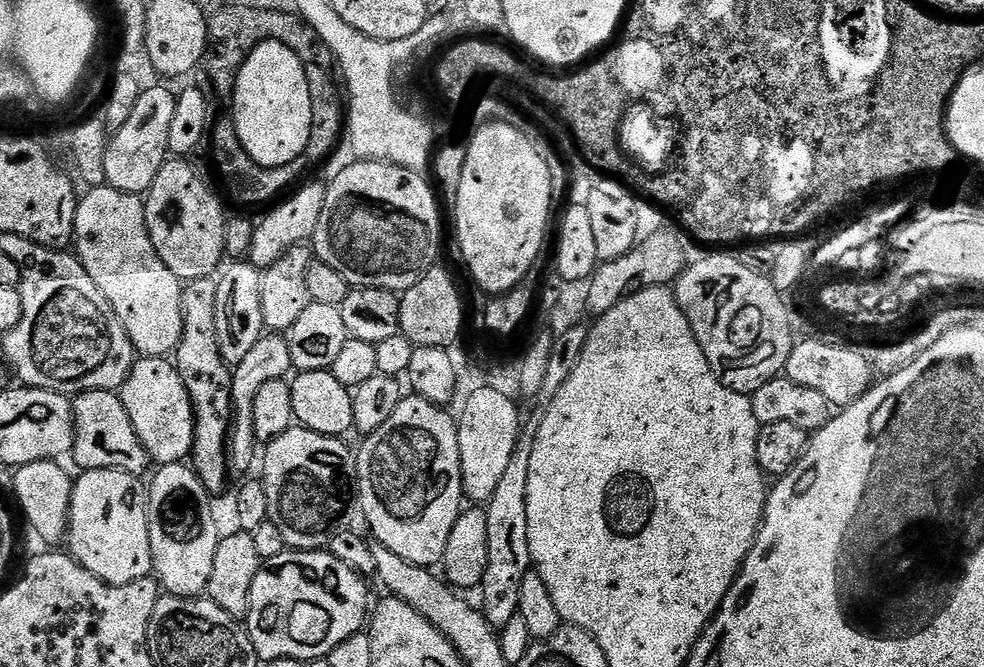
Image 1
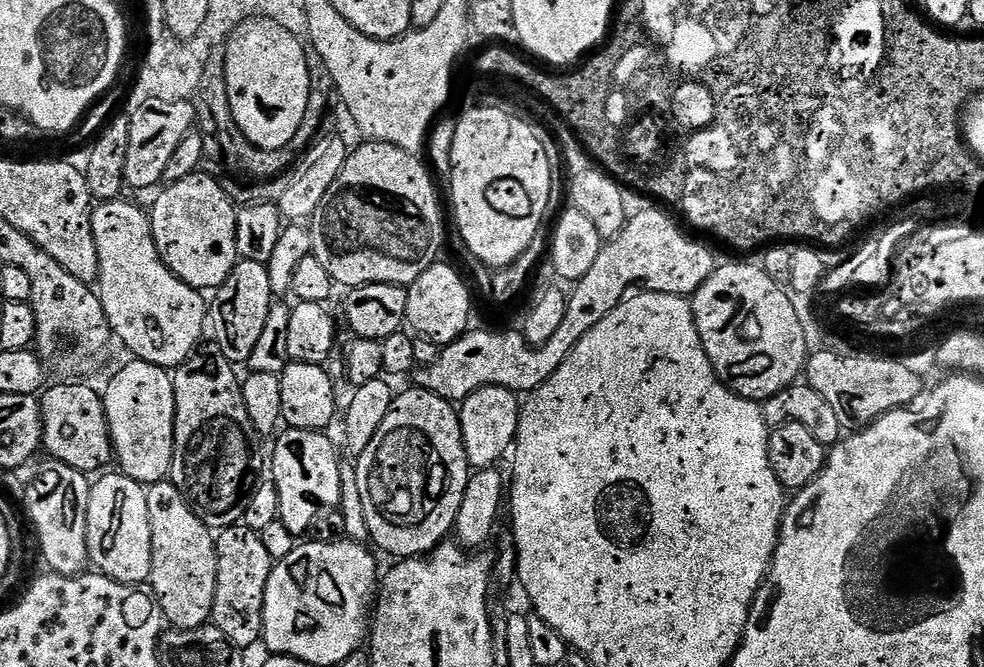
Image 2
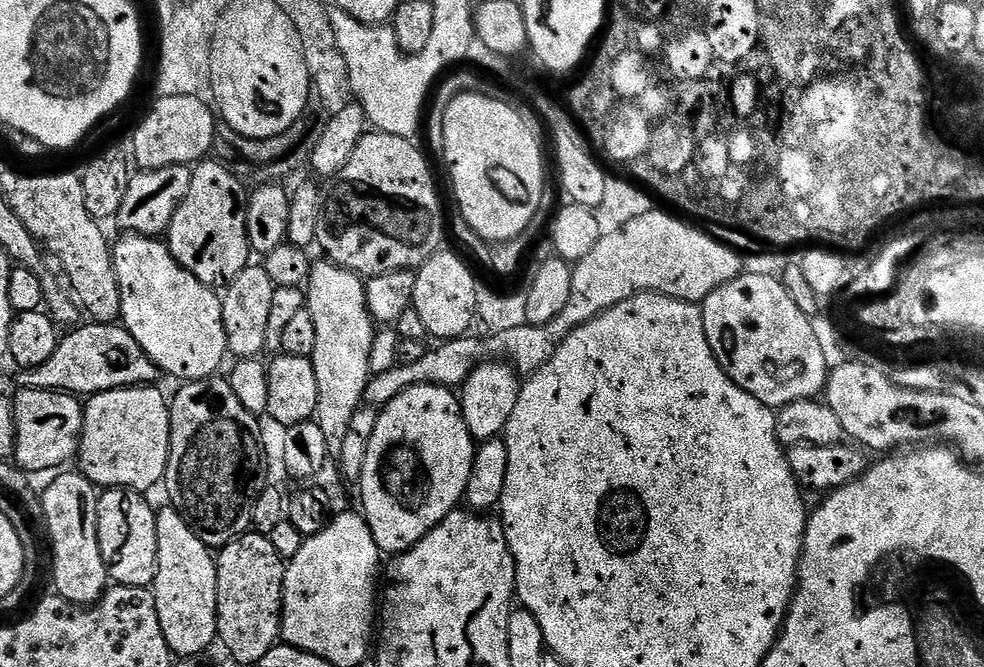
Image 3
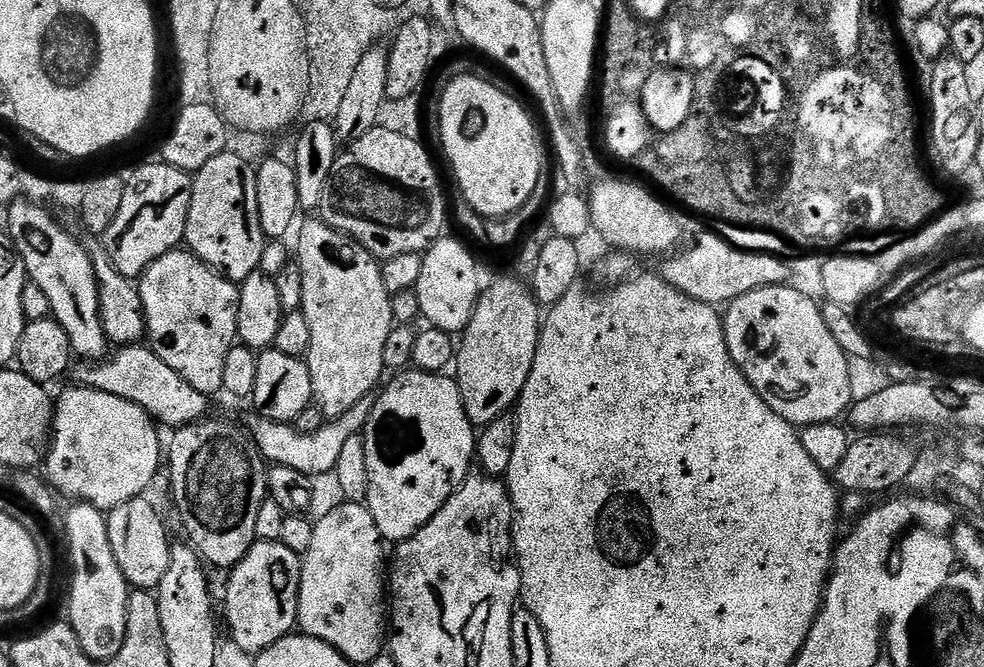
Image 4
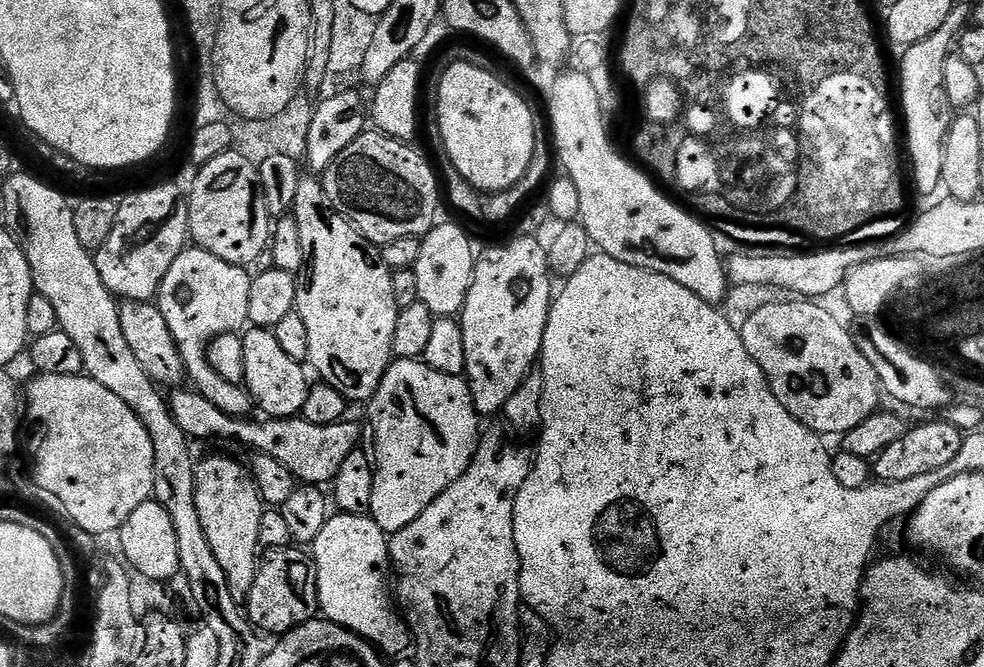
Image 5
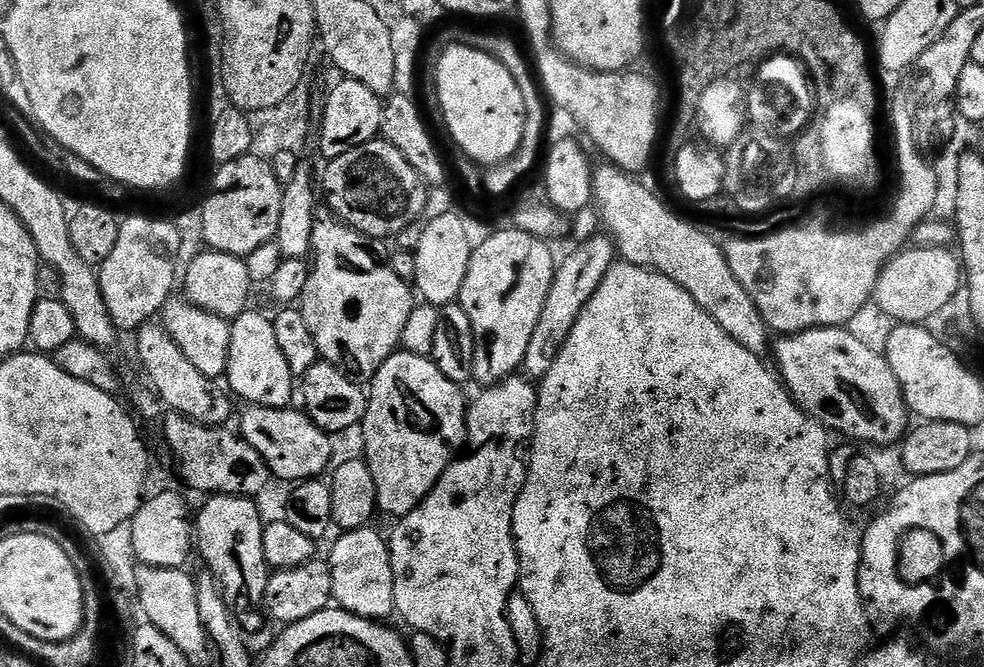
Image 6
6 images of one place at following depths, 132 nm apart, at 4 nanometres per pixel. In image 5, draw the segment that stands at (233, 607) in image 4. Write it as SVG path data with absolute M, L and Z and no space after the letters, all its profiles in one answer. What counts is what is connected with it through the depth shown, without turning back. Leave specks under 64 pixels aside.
M300 546L265 551L256 569L254 586L248 591L246 615L249 621L261 633L283 634L317 619L319 612L316 566L311 555Z

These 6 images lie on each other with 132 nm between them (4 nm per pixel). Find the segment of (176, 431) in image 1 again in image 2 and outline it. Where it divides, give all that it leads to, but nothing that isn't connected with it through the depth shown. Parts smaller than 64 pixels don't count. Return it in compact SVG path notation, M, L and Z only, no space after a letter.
M129 359L129 364L113 378L102 399L108 429L112 435L115 463L123 475L151 486L169 479L176 446L176 391L172 376L156 364Z

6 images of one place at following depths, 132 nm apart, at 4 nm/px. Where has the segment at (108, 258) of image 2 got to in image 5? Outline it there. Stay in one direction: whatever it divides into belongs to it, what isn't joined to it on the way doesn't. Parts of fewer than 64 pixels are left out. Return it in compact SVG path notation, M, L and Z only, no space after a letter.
M188 246L178 254L178 258L174 258L174 266L166 270L166 278L162 278L162 286L158 293L162 318L166 318L166 326L170 326L170 334L174 334L174 340L184 362L186 376L191 387L201 392L206 398L210 398L210 402L214 402L214 406L218 406L222 414L231 416L247 417L251 413L248 411L253 411L254 401L241 385L226 382L226 378L222 378L218 370L214 370L214 366L208 361L208 345L222 334L240 332L248 324L251 285L252 276L247 267L222 262L222 258L210 254L204 248Z

